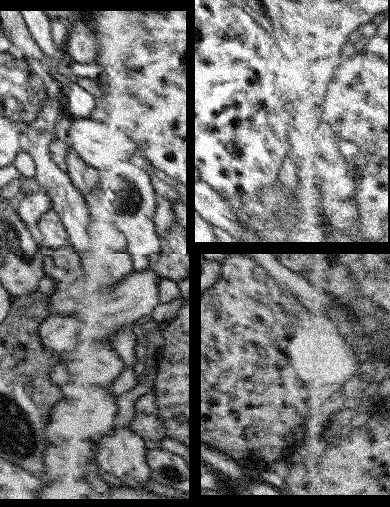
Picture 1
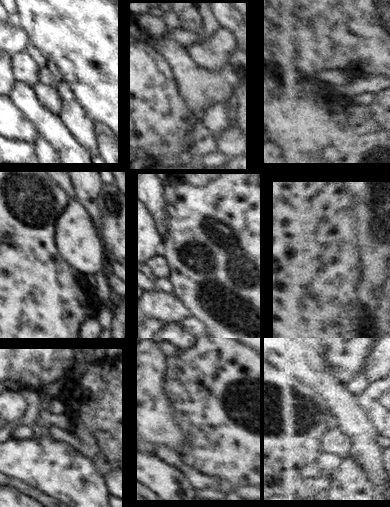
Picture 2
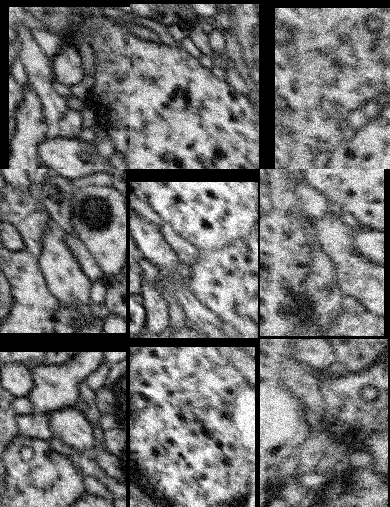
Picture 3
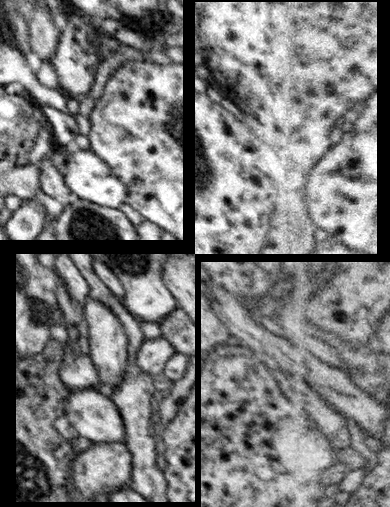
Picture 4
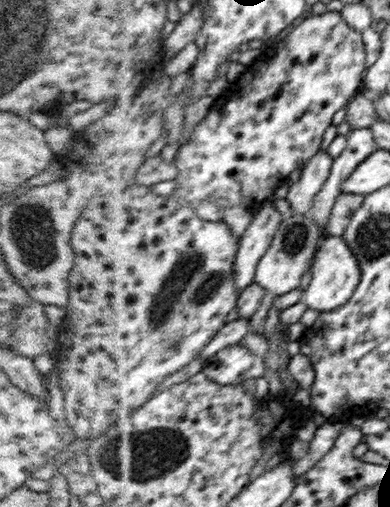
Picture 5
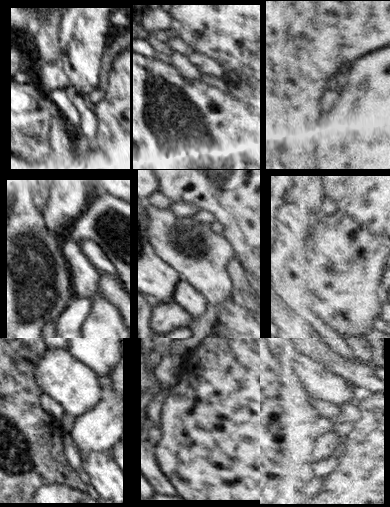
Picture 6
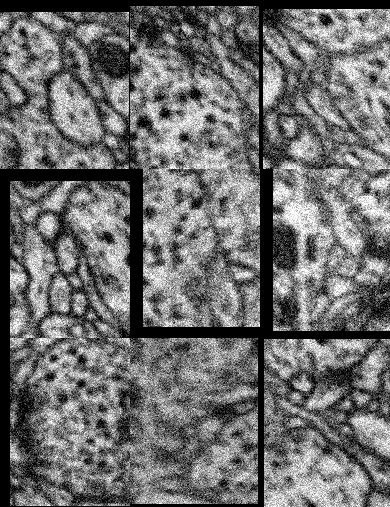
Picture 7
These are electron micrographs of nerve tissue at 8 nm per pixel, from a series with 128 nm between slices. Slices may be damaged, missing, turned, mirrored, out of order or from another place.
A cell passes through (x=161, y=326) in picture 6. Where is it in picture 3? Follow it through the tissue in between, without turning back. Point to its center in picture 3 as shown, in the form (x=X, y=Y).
(x=54, y=387)

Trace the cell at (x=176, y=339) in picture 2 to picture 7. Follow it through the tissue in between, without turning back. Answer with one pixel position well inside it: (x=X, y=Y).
(x=306, y=148)

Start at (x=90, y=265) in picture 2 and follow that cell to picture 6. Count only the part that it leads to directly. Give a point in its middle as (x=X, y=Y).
(x=95, y=338)

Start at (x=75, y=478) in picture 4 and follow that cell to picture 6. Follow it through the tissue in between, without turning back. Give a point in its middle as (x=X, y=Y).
(x=100, y=429)

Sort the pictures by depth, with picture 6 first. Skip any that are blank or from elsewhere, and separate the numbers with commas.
6, 4, 1, 3, 7, 5, 2

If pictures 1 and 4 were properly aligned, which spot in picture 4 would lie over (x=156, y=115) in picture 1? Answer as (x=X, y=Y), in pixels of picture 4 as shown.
(x=142, y=159)

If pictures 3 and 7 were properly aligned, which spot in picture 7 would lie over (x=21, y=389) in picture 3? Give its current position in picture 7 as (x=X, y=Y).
(x=307, y=382)

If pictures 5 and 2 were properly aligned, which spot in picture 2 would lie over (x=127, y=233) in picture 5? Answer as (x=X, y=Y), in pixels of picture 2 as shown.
(x=289, y=214)

